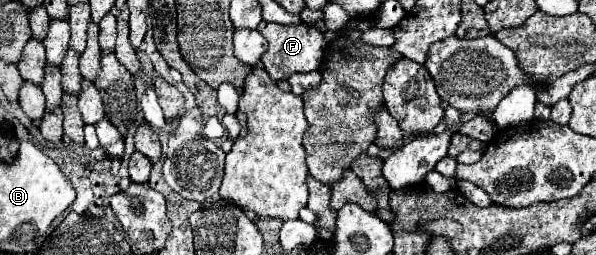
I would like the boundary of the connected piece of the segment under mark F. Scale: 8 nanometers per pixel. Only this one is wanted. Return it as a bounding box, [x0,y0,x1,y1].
[261,23,325,81]

